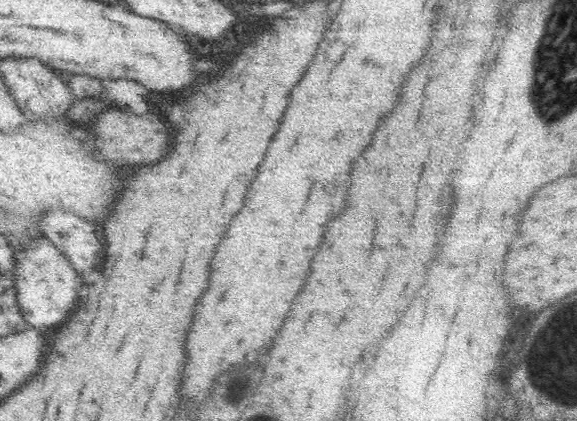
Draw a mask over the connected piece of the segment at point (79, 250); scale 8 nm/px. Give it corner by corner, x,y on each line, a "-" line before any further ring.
59,209
47,227
43,227
43,235
71,261
75,271
93,271
101,261
103,245
85,219

